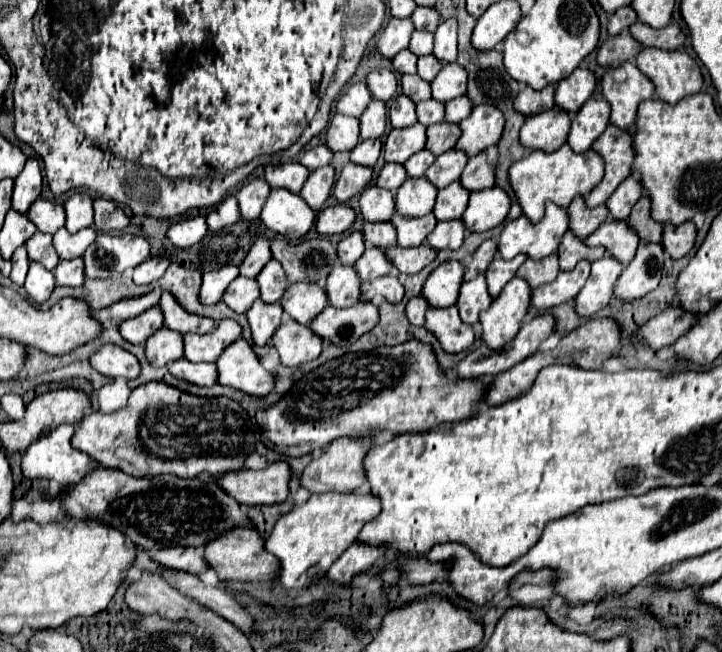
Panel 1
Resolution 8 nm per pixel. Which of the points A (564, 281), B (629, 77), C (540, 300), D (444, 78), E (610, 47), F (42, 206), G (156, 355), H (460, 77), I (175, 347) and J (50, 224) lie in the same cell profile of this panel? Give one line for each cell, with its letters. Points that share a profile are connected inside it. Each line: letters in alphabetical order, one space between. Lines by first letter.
A C
B
D H
E
F J
G I

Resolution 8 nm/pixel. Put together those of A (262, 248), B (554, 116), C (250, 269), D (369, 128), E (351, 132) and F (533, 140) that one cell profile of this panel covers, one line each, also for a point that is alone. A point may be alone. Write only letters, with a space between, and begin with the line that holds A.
A C
B F
D
E

